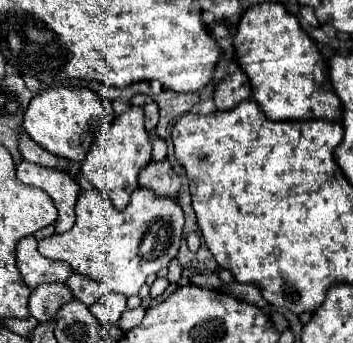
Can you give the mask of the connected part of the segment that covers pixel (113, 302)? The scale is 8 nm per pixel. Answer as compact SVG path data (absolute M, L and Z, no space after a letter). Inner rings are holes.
M106 292L90 306L90 312L98 318L100 324L116 324L124 310L126 310L126 298L114 292Z

